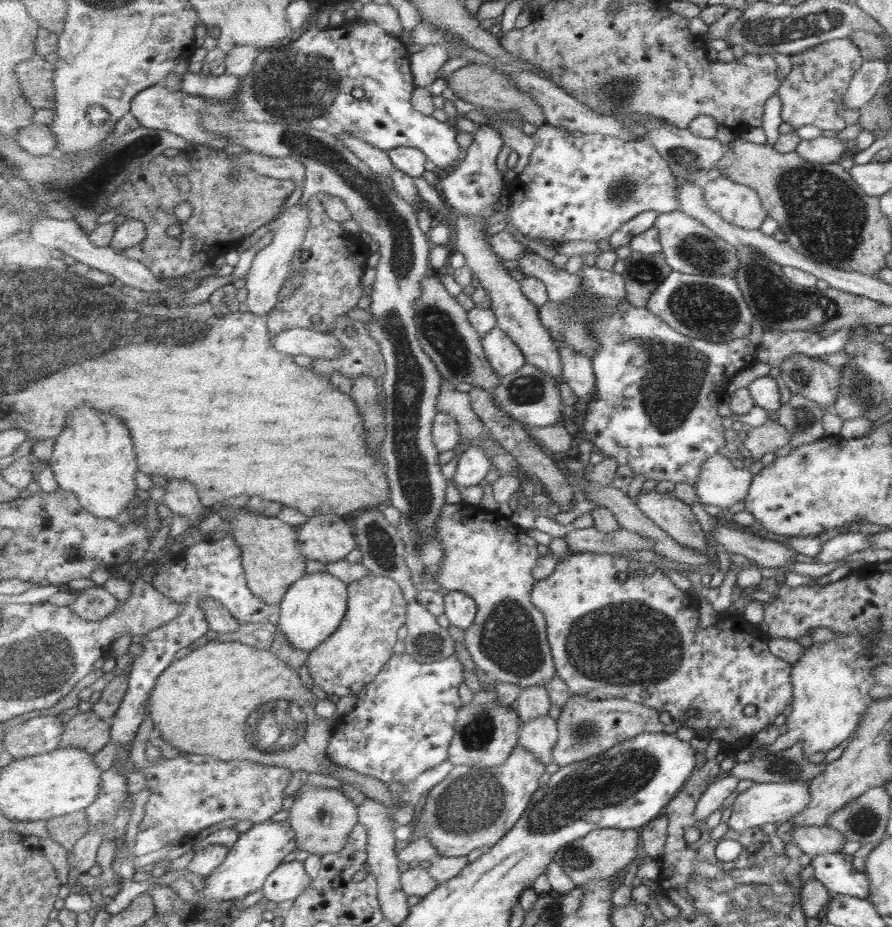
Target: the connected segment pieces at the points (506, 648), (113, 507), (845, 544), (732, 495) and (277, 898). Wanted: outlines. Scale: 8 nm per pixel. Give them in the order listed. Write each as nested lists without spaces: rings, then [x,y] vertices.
[[[464,502],[447,504],[444,507],[442,518],[437,524],[437,537],[445,544],[445,557],[443,564],[440,566],[441,572],[439,572],[439,576],[435,578],[435,582],[450,591],[459,591],[472,595],[472,598],[476,599],[479,606],[477,619],[466,631],[465,638],[465,642],[467,643],[466,646],[478,667],[483,669],[489,676],[496,679],[497,682],[502,681],[508,684],[516,684],[516,686],[520,686],[524,689],[534,686],[547,687],[554,677],[558,677],[559,669],[558,666],[556,666],[555,655],[553,654],[551,647],[547,615],[544,614],[543,610],[540,610],[540,607],[536,606],[536,603],[532,598],[532,593],[537,583],[537,578],[535,577],[534,572],[536,566],[539,565],[541,557],[540,552],[538,552],[538,542],[536,541],[536,538],[528,536],[527,530],[512,522],[510,519],[510,512],[507,512],[506,510],[491,511],[485,508],[480,508],[478,505],[471,505]]]
[[[90,406],[74,410],[68,420],[68,430],[57,439],[49,466],[54,469],[62,489],[74,492],[84,508],[101,517],[116,519],[130,502],[136,503],[138,454],[130,428],[114,414],[104,414]]]
[[[855,532],[838,533],[822,544],[818,556],[814,556],[814,559],[818,564],[828,564],[828,562],[845,559],[854,552],[868,550],[868,548],[871,548],[869,535]]]
[[[721,453],[703,462],[694,488],[699,502],[731,510],[741,508],[749,496],[754,475],[734,467]]]
[[[295,860],[284,863],[268,877],[265,895],[276,903],[294,902],[312,886],[313,878],[304,867],[304,862]]]

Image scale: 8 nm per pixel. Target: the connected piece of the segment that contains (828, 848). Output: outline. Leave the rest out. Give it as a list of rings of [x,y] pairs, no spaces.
[[[798,826],[792,830],[792,838],[800,850],[812,858],[821,854],[841,853],[846,843],[844,835],[826,826]]]

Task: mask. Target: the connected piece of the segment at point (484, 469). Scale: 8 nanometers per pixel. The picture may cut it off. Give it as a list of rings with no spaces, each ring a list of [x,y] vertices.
[[[472,447],[460,456],[454,481],[463,488],[480,486],[480,482],[493,471],[493,456],[484,447]]]

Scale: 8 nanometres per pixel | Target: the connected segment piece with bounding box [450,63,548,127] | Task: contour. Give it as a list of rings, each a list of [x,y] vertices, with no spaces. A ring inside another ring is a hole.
[[[480,63],[465,66],[453,74],[450,87],[458,97],[473,103],[478,108],[485,107],[500,111],[515,110],[525,121],[529,121],[537,127],[548,123],[543,106],[532,98],[532,95],[524,92],[510,75],[502,72],[498,67]]]

